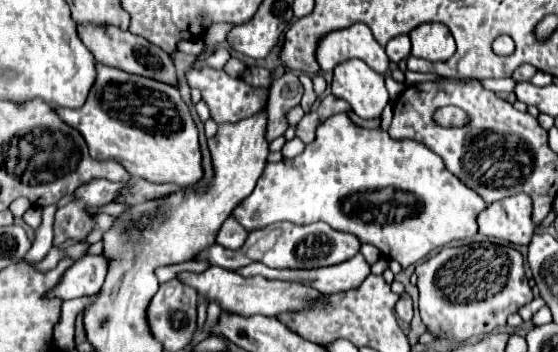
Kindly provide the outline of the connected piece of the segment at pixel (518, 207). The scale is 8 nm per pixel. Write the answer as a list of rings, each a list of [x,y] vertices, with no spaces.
[[[517,194],[489,204],[477,216],[479,232],[485,236],[501,238],[511,244],[529,244],[535,232],[531,222],[531,198]]]

